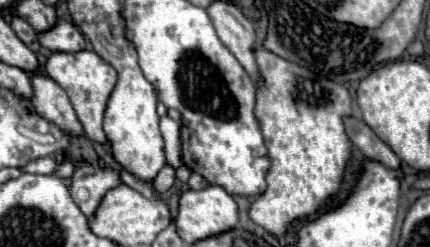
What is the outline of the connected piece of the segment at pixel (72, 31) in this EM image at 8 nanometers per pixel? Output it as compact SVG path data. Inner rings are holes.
M57 20L53 28L37 32L37 42L51 52L79 52L87 46L79 28L67 20Z

